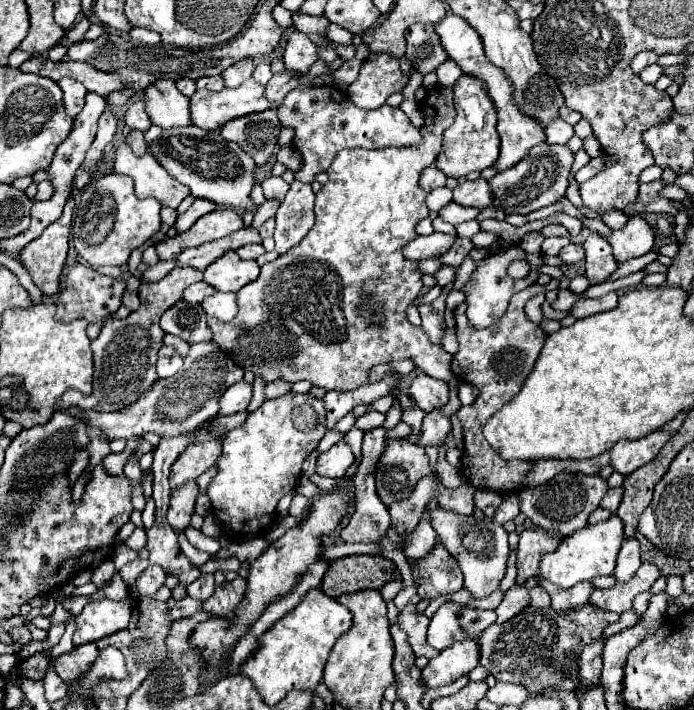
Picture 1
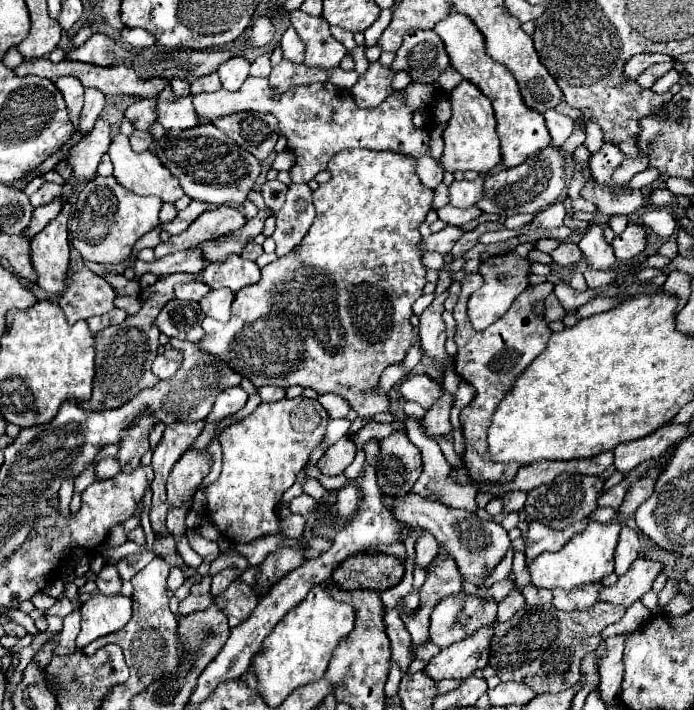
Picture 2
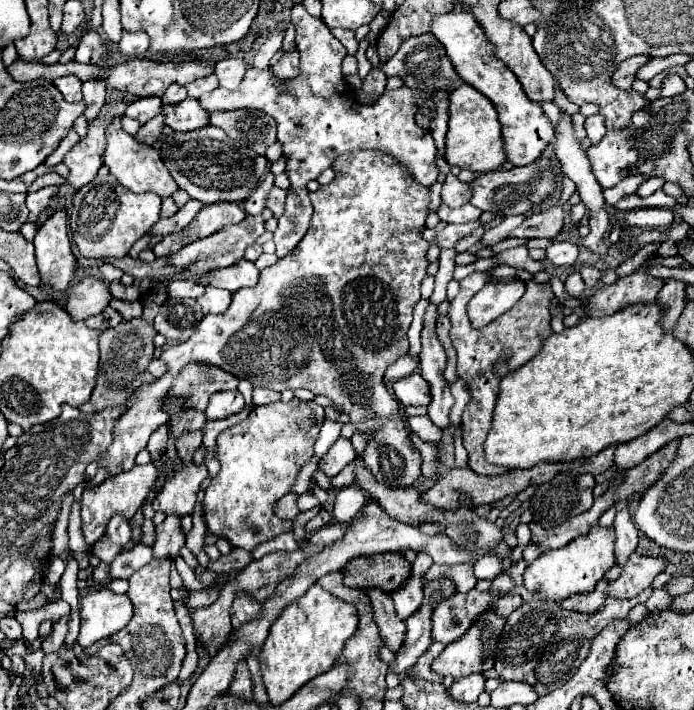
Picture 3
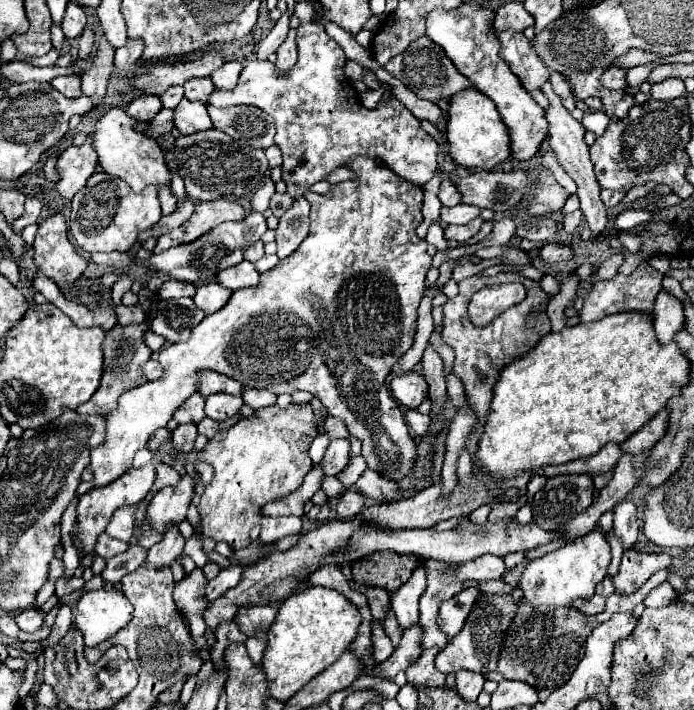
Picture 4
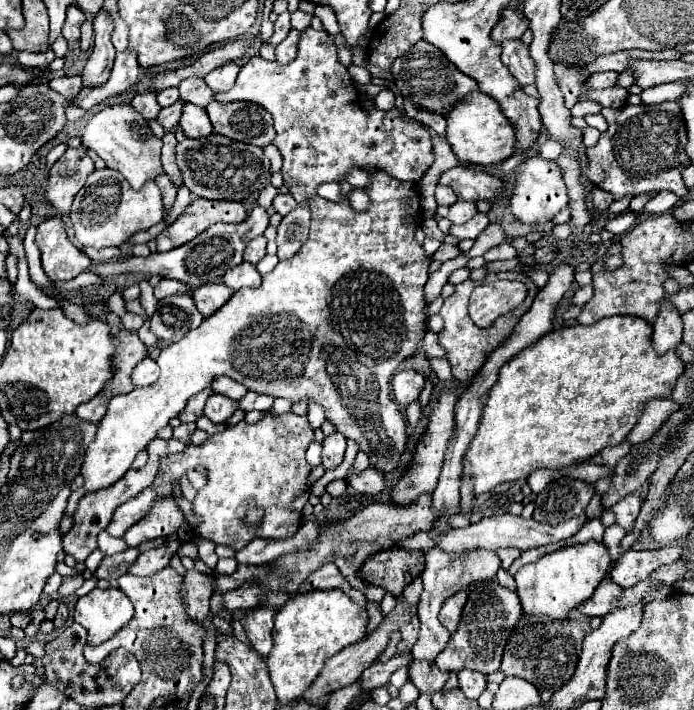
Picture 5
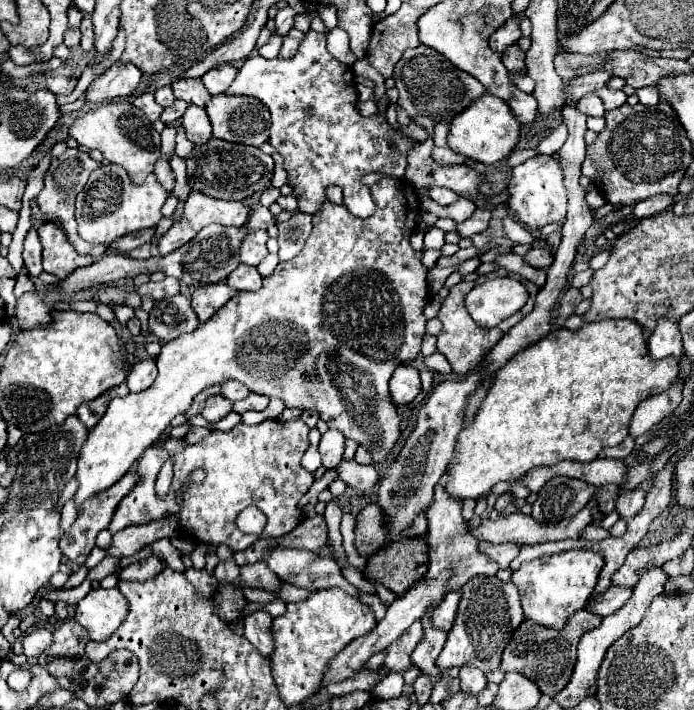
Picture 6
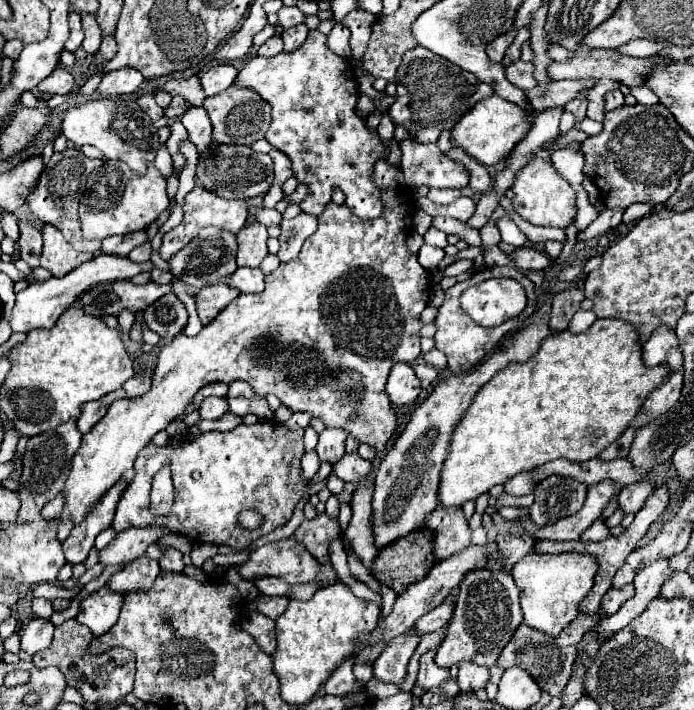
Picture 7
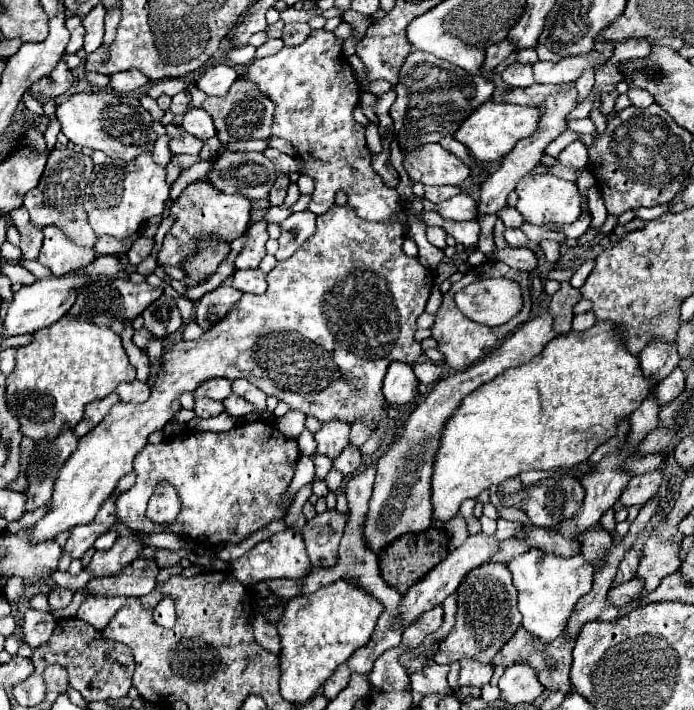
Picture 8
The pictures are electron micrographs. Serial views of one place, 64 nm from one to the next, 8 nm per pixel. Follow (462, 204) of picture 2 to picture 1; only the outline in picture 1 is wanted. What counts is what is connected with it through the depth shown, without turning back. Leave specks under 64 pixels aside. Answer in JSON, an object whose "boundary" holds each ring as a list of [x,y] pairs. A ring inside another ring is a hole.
{"boundary":[[[478,178],[474,182],[462,182],[454,188],[454,202],[460,206],[476,206],[486,208],[490,206],[490,188],[484,178]]]}

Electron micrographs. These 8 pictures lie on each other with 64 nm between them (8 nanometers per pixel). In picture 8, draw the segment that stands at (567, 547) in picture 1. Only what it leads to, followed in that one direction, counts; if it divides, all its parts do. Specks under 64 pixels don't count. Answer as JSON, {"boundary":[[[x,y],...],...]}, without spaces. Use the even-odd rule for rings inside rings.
{"boundary":[[[528,550],[508,562],[514,586],[518,590],[518,608],[522,614],[522,626],[542,644],[550,644],[562,634],[562,622],[570,616],[576,602],[588,594],[592,586],[594,568],[584,556],[558,558],[544,550]]]}

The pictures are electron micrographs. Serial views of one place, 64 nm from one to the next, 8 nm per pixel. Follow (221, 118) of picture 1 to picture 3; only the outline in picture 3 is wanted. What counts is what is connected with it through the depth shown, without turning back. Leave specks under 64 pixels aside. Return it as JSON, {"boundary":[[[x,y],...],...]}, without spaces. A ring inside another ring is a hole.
{"boundary":[[[294,4],[292,24],[296,26],[296,44],[300,52],[300,74],[296,78],[280,82],[270,66],[262,70],[248,66],[242,84],[234,92],[216,88],[198,98],[202,108],[206,112],[254,108],[270,114],[278,124],[278,142],[282,144],[286,160],[284,172],[294,190],[306,188],[306,184],[316,180],[338,156],[352,150],[380,150],[392,154],[414,180],[422,186],[432,186],[438,180],[436,146],[432,134],[422,130],[414,118],[416,102],[426,100],[428,94],[402,86],[386,90],[374,106],[362,106],[342,74],[346,50],[330,34],[328,26],[320,18],[312,16],[302,4]]]}

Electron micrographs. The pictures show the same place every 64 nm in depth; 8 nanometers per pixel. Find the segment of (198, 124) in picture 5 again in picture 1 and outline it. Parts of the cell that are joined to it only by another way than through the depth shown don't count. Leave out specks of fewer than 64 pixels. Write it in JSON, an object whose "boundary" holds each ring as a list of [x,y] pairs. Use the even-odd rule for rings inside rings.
{"boundary":[[[158,80],[146,88],[146,112],[150,120],[160,128],[178,128],[190,126],[190,102],[180,94],[172,80]]]}

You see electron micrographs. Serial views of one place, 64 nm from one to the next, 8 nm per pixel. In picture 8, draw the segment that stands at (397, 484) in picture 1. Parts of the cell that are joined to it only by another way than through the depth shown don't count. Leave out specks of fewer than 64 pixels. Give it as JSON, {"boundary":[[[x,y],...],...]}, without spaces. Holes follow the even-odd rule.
{"boundary":[[[334,204],[326,214],[318,216],[316,232],[296,250],[296,254],[278,262],[266,276],[266,294],[244,294],[238,306],[234,306],[234,312],[230,312],[230,318],[224,318],[214,326],[214,330],[204,332],[192,342],[176,342],[164,354],[162,374],[152,386],[150,400],[142,406],[114,404],[110,414],[90,430],[90,434],[78,440],[78,448],[58,470],[54,496],[46,514],[28,528],[30,542],[46,542],[78,524],[90,524],[100,506],[116,490],[120,478],[132,472],[134,456],[146,446],[148,434],[162,430],[164,424],[180,410],[178,394],[186,390],[194,392],[204,380],[214,376],[224,376],[228,380],[246,378],[266,396],[276,396],[292,410],[300,410],[320,422],[338,418],[352,424],[362,418],[366,422],[374,420],[374,428],[378,428],[378,422],[386,418],[382,410],[384,398],[380,392],[386,366],[394,360],[412,364],[420,358],[422,348],[414,340],[416,318],[424,312],[432,288],[432,272],[422,266],[418,258],[410,258],[402,252],[405,239],[402,229],[402,224],[394,220],[362,220],[348,204]]]}

